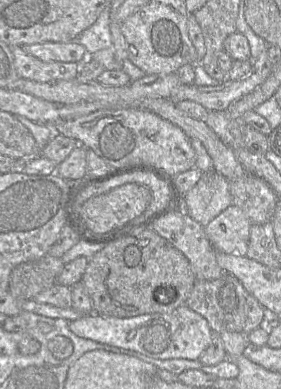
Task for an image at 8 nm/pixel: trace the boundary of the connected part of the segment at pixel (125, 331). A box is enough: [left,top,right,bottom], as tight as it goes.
[69,305,212,360]

